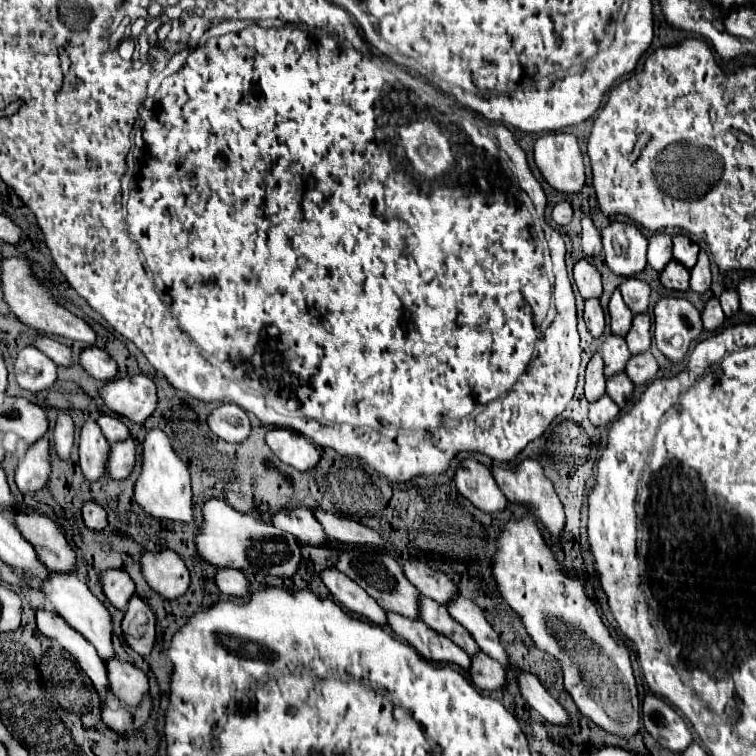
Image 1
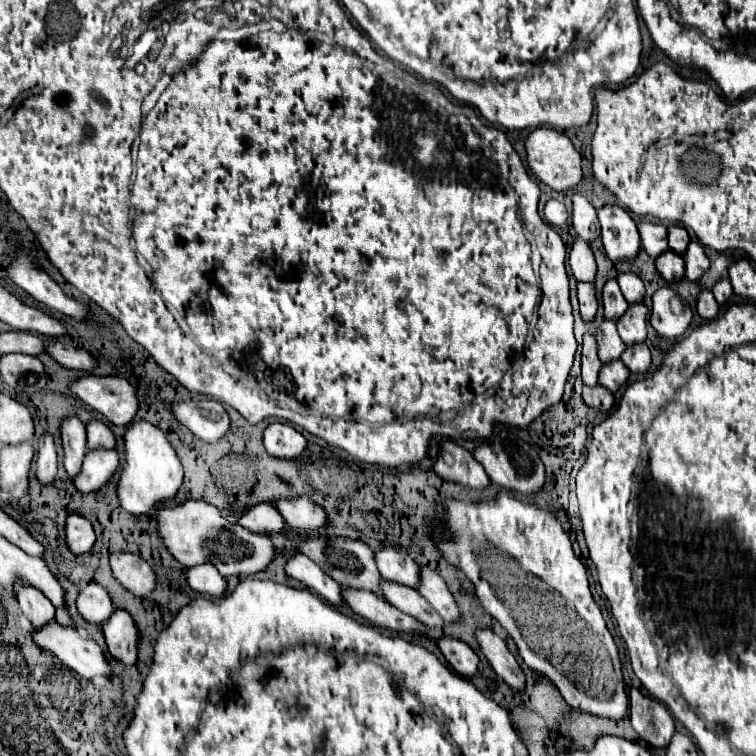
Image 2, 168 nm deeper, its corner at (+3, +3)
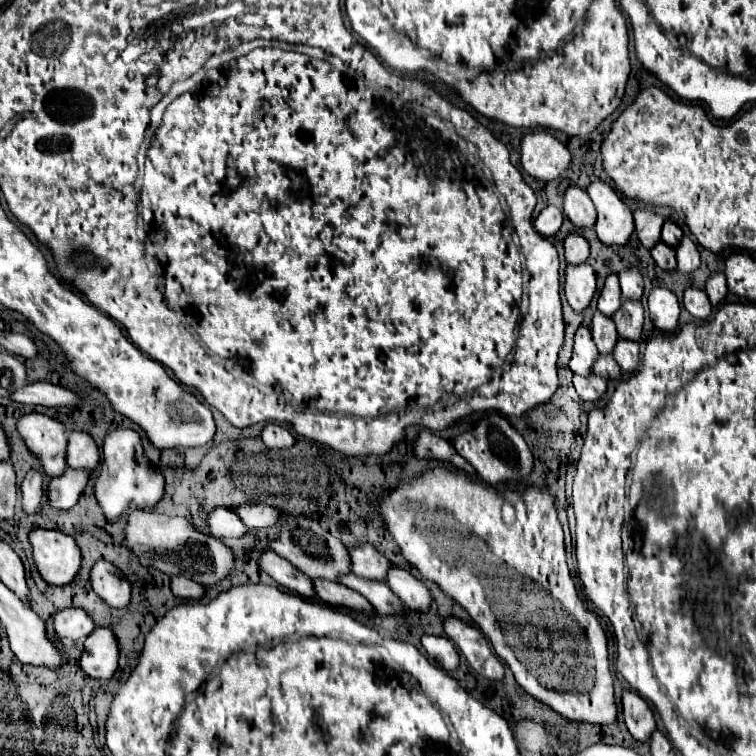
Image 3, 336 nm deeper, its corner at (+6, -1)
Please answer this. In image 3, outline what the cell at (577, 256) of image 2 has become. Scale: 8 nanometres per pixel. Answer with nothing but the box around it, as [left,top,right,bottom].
[564,233,590,265]

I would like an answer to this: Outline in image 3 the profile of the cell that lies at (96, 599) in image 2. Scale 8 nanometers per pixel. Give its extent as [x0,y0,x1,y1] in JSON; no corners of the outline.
[54,607,94,641]

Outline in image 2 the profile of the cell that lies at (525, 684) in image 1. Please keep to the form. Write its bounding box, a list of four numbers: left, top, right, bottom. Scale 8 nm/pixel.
[475,629,525,691]

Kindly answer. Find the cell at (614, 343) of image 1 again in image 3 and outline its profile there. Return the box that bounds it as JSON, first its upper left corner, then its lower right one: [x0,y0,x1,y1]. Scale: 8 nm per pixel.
[590,311,618,355]

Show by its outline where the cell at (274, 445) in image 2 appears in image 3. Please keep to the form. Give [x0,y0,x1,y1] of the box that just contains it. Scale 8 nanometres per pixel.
[262,423,296,449]

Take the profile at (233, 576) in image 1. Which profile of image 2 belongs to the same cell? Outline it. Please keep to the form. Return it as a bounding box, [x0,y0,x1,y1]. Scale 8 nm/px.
[187,565,227,597]

